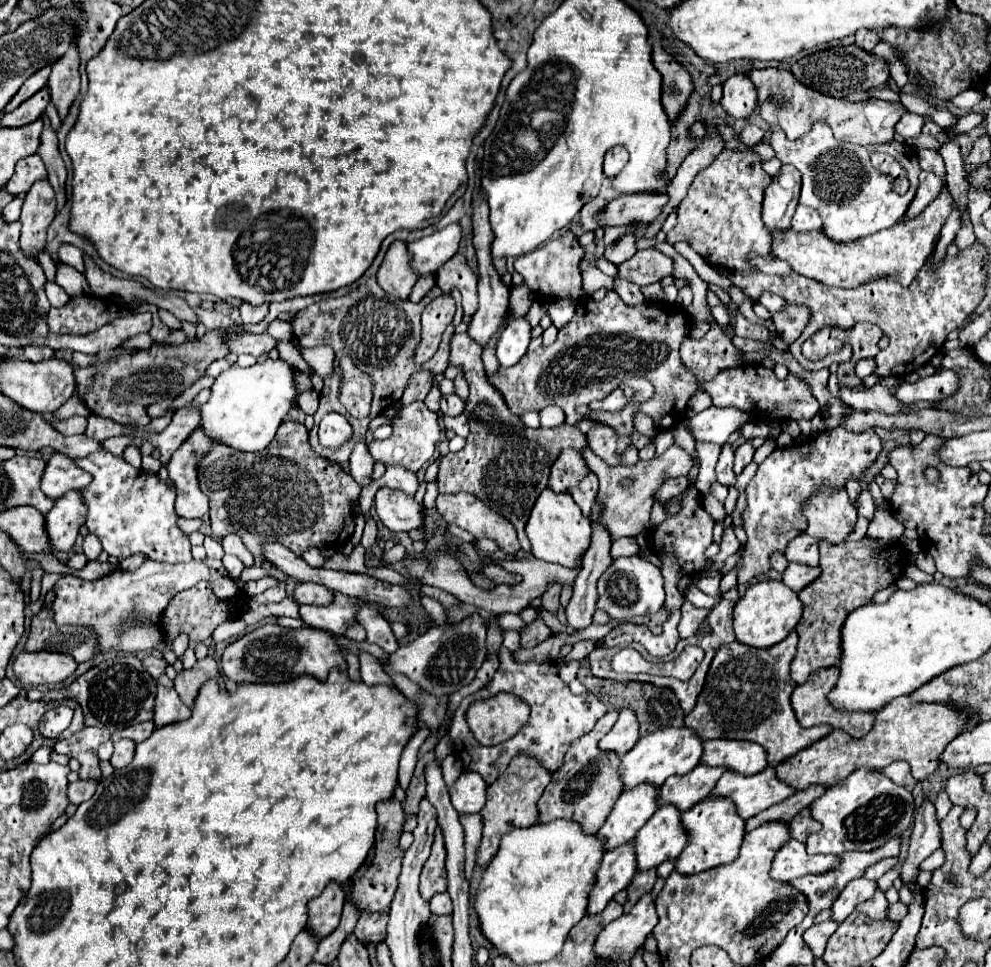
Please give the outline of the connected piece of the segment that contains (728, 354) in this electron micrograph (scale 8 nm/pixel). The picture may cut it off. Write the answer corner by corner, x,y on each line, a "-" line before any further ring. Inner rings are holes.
715,320
709,322
711,330
701,340
687,338
681,346
681,360
693,374
705,382
713,378
723,368
731,368
739,364
739,350
731,344
725,328
721,328

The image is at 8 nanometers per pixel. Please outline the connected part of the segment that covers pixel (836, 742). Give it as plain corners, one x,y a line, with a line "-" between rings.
899,696
875,714
873,728
867,736
853,740
845,732
833,730
811,744
811,748
805,748
777,764
775,772
779,780
785,780
785,784
793,786
795,790
805,790
813,784
827,788
839,780
845,780
861,766
869,770
883,770
895,760
905,760
911,764
911,774
917,780
923,780
939,766
939,756
945,746
965,730
965,720
965,714
953,712
953,708
947,704
915,704
909,700
909,696

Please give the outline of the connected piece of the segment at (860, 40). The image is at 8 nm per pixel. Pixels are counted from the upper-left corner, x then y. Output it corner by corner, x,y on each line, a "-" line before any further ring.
861,30
861,32
857,32
855,34
857,36
857,46
861,46
863,50
867,50
867,52
871,52
875,46
877,46
877,42
879,42
879,32
869,32
869,30

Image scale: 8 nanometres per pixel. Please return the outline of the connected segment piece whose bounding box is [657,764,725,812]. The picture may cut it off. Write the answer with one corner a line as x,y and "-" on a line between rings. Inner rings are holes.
699,764
697,768
693,768
693,772
685,776
671,776
659,788
657,804
673,804
679,812
685,812
711,794
713,786
723,776
723,772
725,768
709,768

